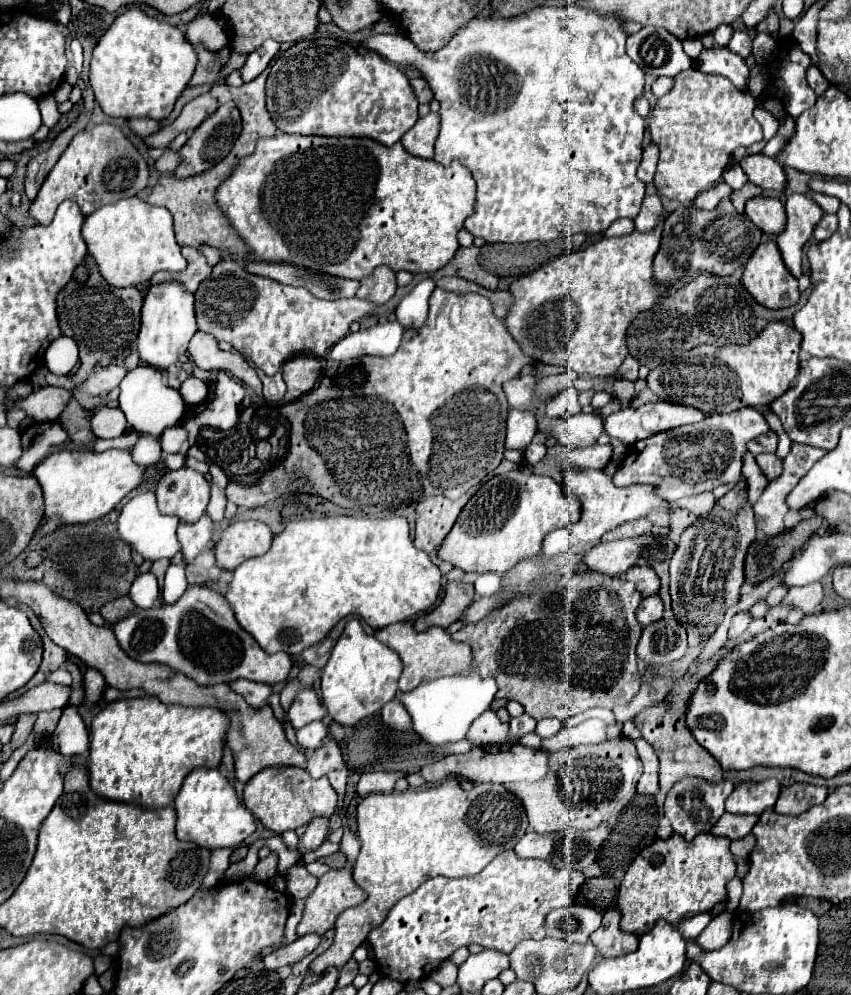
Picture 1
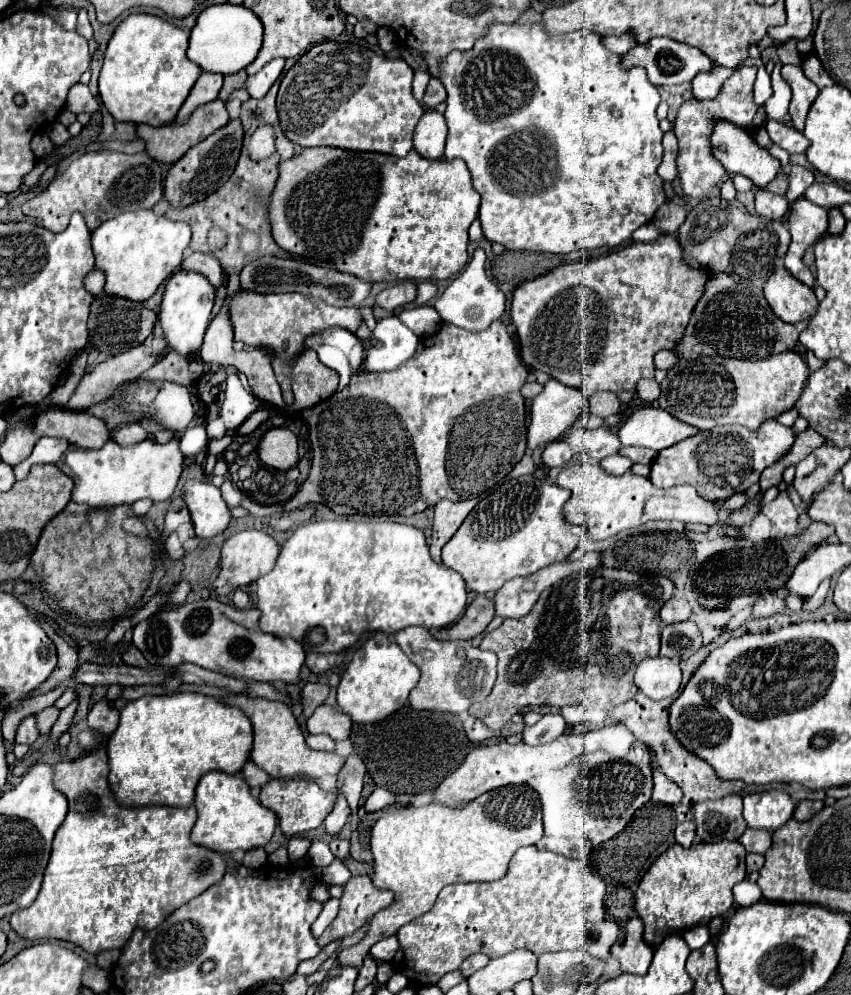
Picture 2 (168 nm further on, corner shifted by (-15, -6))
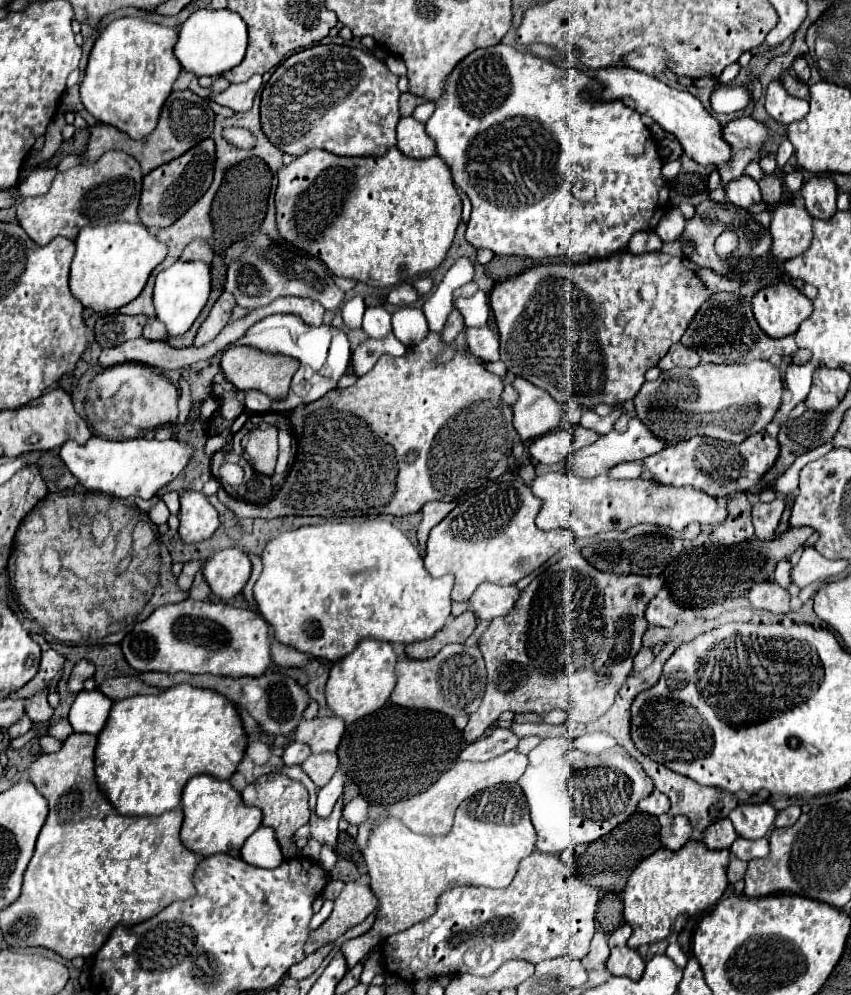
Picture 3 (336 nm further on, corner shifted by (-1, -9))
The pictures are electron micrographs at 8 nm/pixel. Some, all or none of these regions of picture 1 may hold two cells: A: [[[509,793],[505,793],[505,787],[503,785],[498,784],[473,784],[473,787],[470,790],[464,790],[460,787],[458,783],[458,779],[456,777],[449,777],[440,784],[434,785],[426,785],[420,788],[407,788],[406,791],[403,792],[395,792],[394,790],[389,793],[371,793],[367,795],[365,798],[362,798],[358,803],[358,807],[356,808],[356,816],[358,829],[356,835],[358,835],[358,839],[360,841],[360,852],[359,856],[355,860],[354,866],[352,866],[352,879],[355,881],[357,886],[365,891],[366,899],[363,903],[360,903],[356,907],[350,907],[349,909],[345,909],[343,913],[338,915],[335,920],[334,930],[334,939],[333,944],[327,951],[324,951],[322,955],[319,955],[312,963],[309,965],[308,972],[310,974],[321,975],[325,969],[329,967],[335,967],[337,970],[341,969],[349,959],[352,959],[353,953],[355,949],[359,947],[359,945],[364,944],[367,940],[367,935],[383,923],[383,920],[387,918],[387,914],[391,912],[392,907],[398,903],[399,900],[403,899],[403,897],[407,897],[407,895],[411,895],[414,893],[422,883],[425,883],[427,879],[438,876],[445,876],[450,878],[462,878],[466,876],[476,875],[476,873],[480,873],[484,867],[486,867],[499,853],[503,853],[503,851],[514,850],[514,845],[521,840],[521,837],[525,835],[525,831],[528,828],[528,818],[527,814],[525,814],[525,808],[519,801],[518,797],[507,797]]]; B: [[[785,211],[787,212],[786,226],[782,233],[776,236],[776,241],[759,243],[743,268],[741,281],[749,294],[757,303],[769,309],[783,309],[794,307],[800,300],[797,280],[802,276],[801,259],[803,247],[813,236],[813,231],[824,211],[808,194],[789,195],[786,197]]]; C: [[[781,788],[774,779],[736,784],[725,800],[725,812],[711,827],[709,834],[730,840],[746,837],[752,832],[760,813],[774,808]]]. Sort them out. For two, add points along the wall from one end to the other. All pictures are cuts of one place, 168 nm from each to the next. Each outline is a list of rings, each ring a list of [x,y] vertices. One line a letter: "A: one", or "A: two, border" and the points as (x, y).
A: one
B: two, border (776, 241), (784, 265), (797, 279)
C: two, border (725, 810), (742, 813), (758, 816)

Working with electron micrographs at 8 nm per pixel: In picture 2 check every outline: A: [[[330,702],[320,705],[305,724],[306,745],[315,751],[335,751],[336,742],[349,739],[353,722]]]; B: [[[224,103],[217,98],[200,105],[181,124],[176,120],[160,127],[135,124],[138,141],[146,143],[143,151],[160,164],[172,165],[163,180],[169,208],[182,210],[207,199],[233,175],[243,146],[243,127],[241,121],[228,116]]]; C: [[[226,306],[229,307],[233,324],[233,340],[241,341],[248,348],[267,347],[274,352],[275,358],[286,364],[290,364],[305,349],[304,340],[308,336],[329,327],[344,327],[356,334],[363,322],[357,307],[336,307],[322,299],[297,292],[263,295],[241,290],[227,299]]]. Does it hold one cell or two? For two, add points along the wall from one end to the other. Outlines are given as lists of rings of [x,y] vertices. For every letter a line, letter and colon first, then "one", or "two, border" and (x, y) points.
A: two, border (306, 733), (323, 733), (335, 742)
B: two, border (231, 120), (192, 146), (172, 165)
C: one

